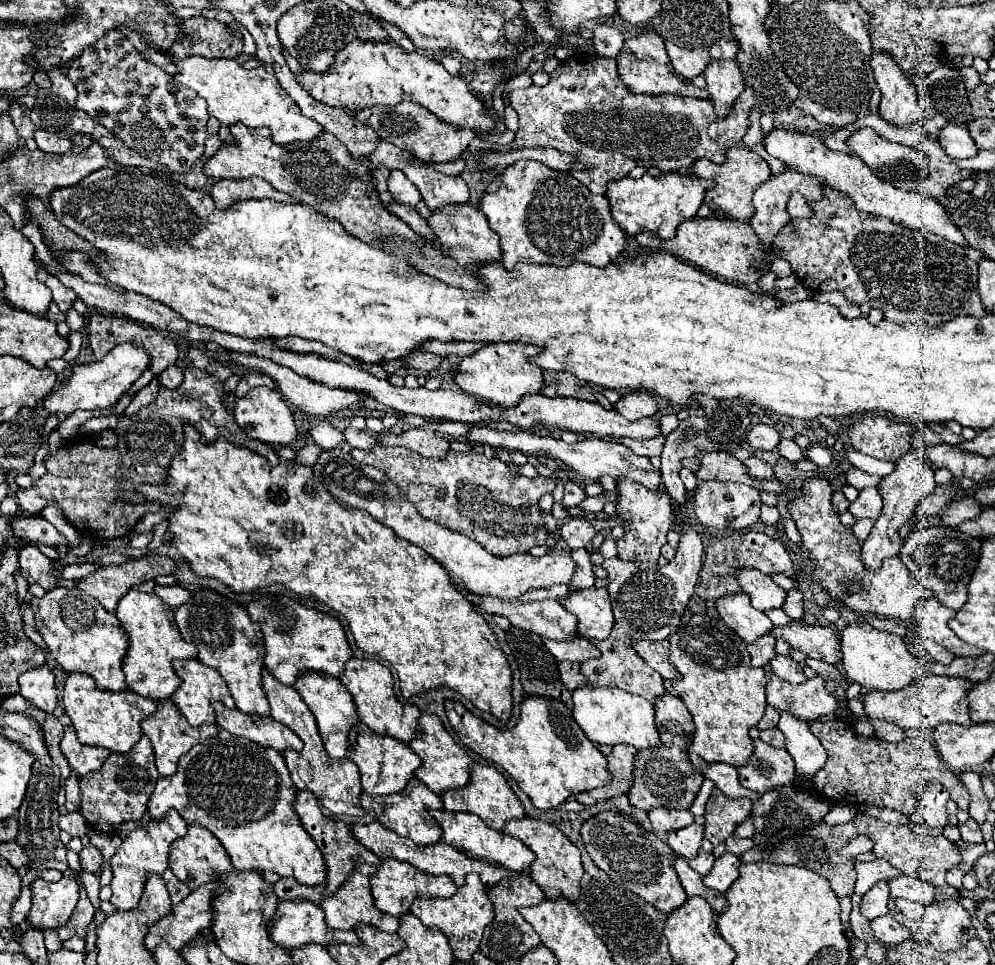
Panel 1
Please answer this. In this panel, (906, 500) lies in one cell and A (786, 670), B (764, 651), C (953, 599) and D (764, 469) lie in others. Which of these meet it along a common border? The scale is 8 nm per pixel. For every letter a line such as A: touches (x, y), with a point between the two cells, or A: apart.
A: apart
B: apart
C: touches (902, 546)
D: apart

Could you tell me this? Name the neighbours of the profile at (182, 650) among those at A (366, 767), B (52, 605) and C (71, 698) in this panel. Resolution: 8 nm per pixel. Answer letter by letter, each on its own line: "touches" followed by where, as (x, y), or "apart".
A: apart
B: touches (126, 649)
C: touches (140, 695)

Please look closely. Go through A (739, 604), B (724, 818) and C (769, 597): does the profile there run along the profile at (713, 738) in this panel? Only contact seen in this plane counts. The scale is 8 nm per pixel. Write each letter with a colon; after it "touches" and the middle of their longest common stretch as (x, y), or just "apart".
A: touches (733, 631)
B: apart
C: apart

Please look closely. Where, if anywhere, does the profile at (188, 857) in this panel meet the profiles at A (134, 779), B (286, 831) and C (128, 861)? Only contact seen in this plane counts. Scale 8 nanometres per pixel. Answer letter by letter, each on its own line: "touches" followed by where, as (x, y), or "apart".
A: apart
B: touches (217, 841)
C: touches (172, 843)

